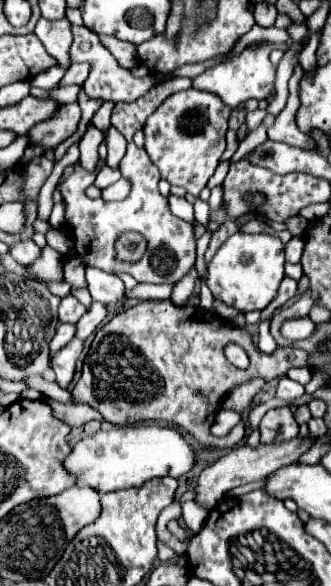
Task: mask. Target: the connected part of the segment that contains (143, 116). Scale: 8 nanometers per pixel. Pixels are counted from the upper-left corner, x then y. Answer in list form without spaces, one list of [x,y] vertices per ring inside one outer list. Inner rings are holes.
[[[175,78],[163,84],[157,84],[151,94],[145,94],[133,102],[117,102],[111,114],[111,126],[119,130],[127,140],[133,138],[135,130],[143,128],[145,120],[163,104],[163,100],[179,90],[187,90],[191,86],[189,78]]]

